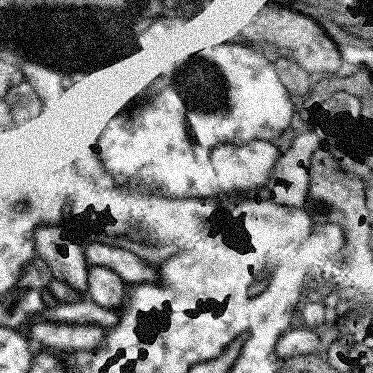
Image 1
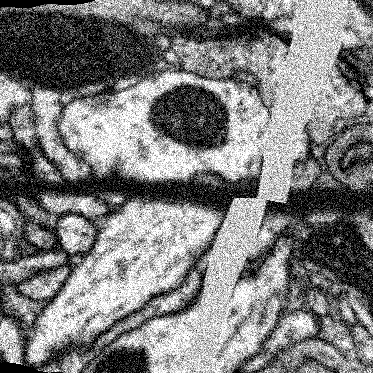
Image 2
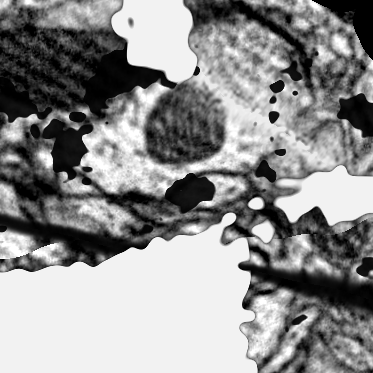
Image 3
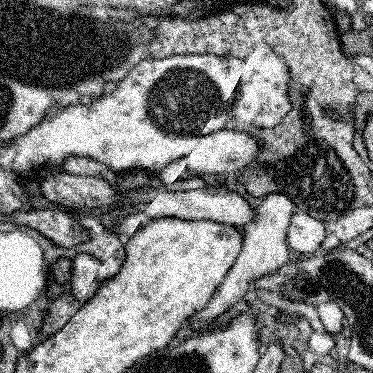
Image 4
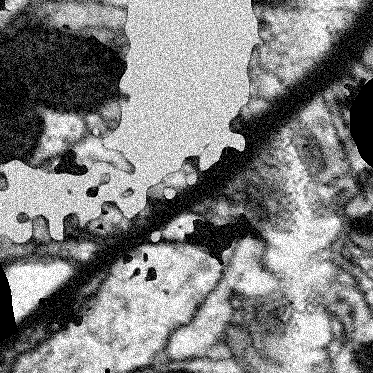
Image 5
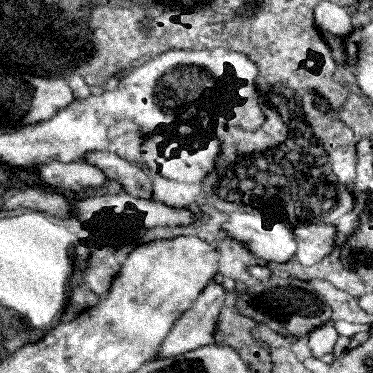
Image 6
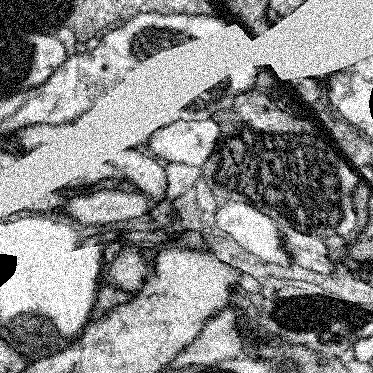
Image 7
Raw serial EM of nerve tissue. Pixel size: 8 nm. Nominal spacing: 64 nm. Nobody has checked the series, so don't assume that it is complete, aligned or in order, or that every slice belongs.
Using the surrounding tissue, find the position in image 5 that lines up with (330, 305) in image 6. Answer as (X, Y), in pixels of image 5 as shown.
(325, 303)

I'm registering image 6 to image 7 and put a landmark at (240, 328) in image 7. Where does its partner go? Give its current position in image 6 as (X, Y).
(203, 321)

